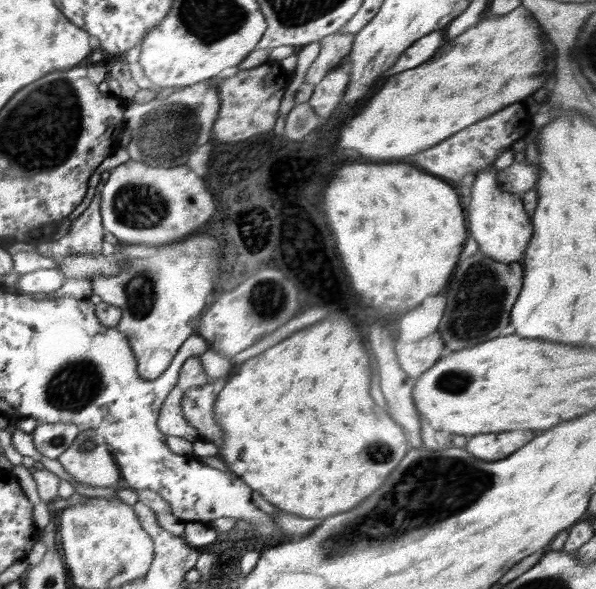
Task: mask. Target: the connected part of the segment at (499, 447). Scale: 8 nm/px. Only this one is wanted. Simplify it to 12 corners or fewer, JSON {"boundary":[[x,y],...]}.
{"boundary":[[534,432],[471,436],[472,458],[502,460],[534,439]]}

